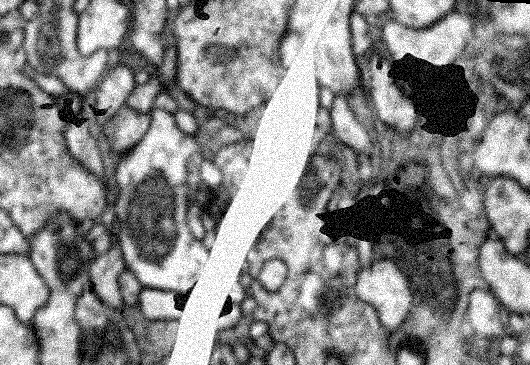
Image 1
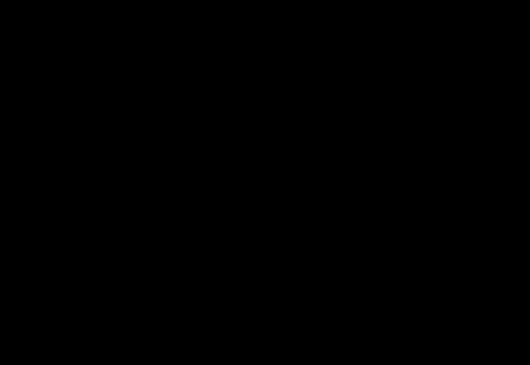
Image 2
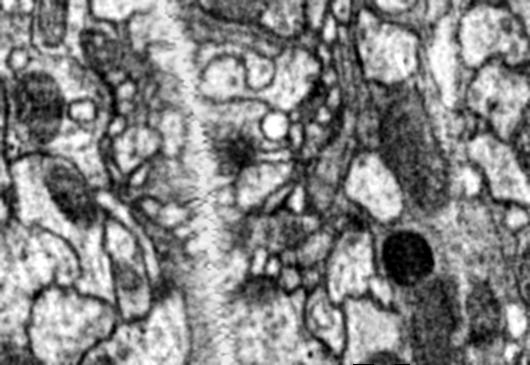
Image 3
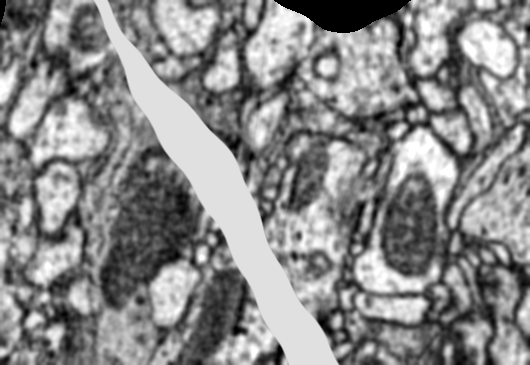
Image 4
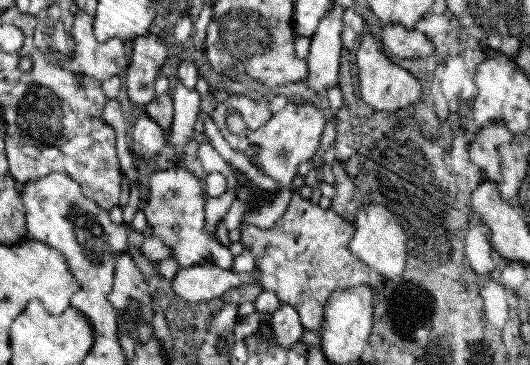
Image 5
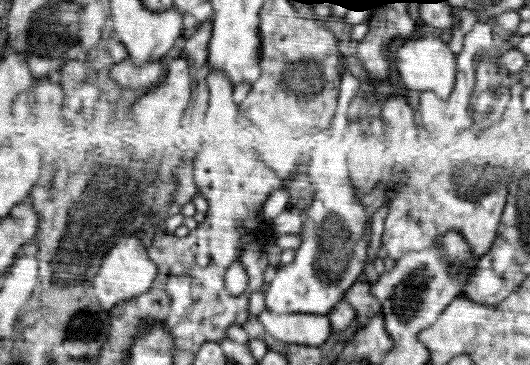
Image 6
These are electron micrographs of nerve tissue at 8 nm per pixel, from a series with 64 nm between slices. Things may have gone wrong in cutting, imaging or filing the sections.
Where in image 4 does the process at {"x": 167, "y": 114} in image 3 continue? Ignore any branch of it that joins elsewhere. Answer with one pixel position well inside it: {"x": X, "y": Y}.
{"x": 437, "y": 97}

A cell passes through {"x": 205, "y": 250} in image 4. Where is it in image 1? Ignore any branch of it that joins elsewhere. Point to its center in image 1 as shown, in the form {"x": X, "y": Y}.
{"x": 364, "y": 247}

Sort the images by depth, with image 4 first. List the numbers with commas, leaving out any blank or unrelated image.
4, 1, 6, 5, 3

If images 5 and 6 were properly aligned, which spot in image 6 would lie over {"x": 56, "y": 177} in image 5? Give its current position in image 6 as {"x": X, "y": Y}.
{"x": 452, "y": 228}

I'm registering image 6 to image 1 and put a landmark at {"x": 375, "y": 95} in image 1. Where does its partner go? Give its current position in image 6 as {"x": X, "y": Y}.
{"x": 186, "y": 92}

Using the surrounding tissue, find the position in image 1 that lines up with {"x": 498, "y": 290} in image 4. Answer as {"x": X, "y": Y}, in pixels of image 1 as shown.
{"x": 65, "y": 274}

